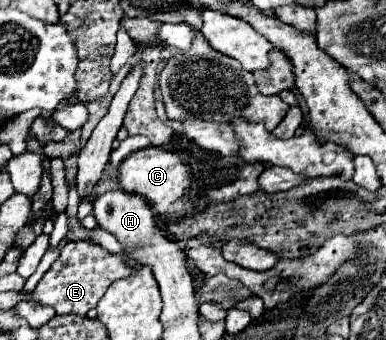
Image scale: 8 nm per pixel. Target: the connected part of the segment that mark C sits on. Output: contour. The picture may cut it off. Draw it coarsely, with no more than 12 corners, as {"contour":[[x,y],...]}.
{"contour":[[149,146],[119,168],[121,188],[159,216],[193,176],[175,152]]}

